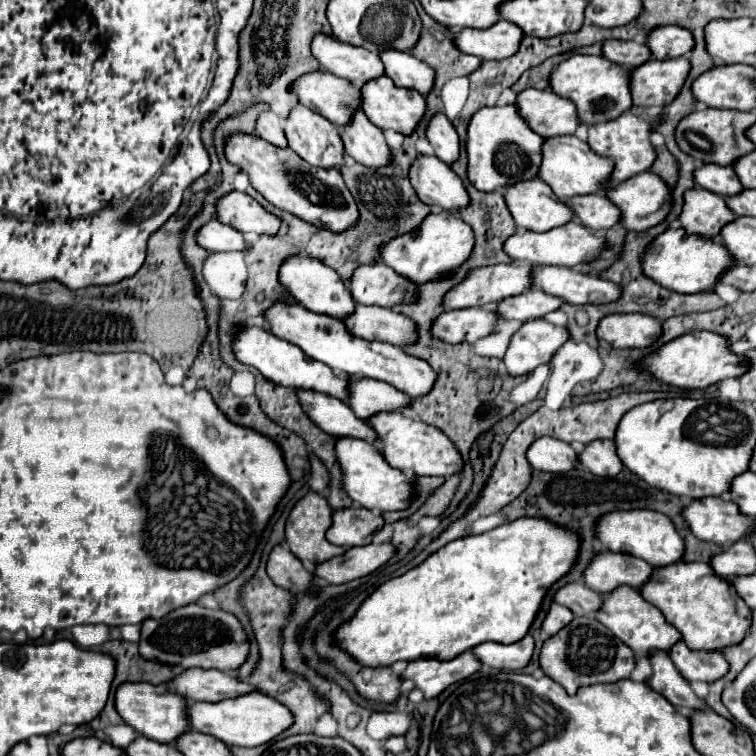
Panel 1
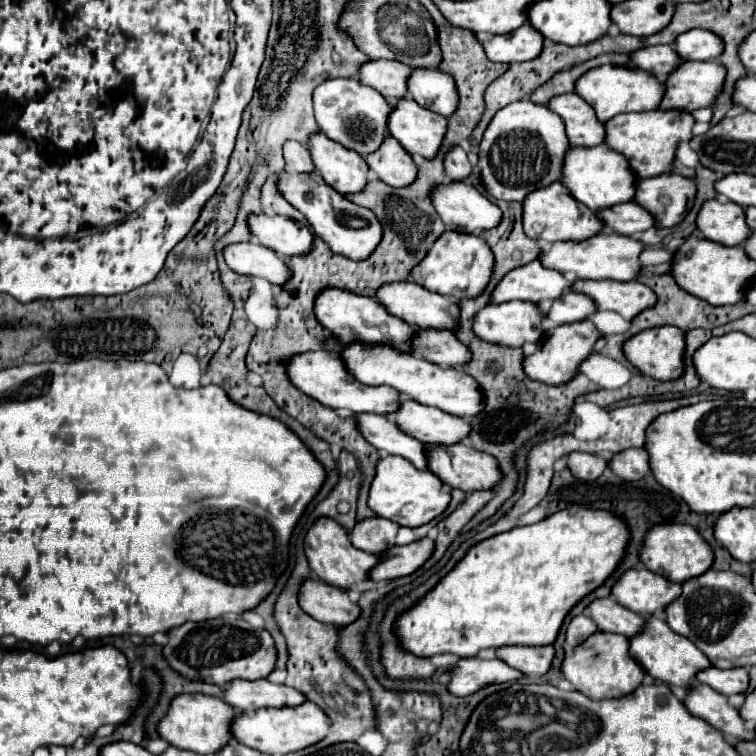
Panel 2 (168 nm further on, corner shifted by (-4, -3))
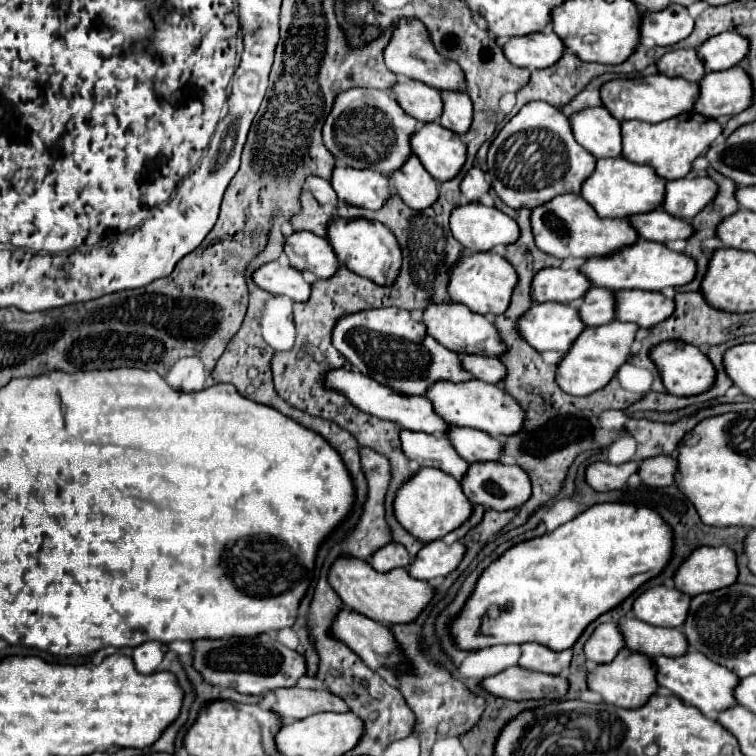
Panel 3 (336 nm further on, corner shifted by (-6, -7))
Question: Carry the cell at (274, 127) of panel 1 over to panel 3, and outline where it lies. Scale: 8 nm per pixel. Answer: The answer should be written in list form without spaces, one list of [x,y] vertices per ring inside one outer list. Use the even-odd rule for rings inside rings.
[[[309,175],[307,181],[305,181],[305,185],[307,185],[307,189],[315,195],[315,199],[317,199],[321,205],[325,205],[325,203],[337,205],[337,203],[339,203],[339,201],[337,201],[337,195],[335,195],[335,191],[333,191],[333,187],[331,187],[331,183],[329,183],[327,179],[321,179],[321,177],[317,177],[317,175]]]

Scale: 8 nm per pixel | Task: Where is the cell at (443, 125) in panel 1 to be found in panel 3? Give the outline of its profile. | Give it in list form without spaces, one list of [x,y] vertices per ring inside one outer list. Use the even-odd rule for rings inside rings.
[[[471,167],[461,181],[461,193],[467,201],[477,201],[485,191],[489,191],[489,181],[485,173],[479,167]]]

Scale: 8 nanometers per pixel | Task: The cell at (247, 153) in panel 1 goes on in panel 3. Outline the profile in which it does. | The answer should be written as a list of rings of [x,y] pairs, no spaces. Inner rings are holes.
[[[333,217],[327,225],[327,239],[339,263],[349,267],[353,273],[373,279],[379,285],[389,285],[397,277],[397,271],[401,267],[401,249],[397,247],[395,235],[383,223],[369,219]]]

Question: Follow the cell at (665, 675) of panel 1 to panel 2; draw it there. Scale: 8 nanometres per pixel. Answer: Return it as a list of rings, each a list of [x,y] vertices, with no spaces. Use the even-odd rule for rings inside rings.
[[[695,685],[693,691],[687,691],[685,707],[695,717],[705,719],[717,731],[721,731],[729,743],[755,739],[755,731],[745,729],[745,721],[739,715],[739,709],[731,707],[727,703],[727,697],[715,693],[709,685]]]

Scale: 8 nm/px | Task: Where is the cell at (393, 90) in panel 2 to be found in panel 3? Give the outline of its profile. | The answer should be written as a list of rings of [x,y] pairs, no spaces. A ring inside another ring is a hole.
[[[401,77],[401,81],[395,81],[391,87],[391,93],[397,97],[401,109],[421,123],[435,121],[437,115],[441,115],[439,91],[421,81]]]

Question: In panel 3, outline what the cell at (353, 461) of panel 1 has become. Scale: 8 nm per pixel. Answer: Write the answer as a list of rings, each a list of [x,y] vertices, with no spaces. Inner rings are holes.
[[[421,467],[397,489],[393,499],[393,513],[405,531],[427,543],[441,539],[443,535],[457,529],[471,515],[471,503],[465,499],[457,479],[445,475],[439,469]]]

